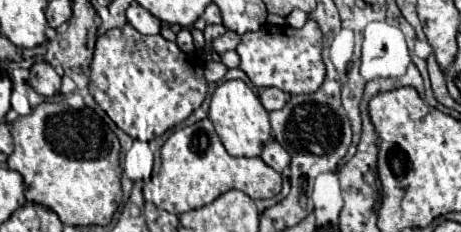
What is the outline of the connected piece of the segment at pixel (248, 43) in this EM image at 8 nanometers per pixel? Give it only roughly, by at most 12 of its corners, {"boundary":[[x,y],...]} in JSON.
{"boundary":[[263,25],[241,35],[255,87],[315,93],[325,79],[321,29]]}

